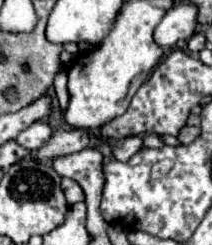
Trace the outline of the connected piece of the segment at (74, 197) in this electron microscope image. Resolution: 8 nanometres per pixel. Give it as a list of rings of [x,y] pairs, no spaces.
[[[63,179],[61,185],[63,185],[63,193],[65,193],[69,205],[75,205],[75,203],[79,203],[79,201],[85,201],[83,189],[81,189],[73,179]]]

